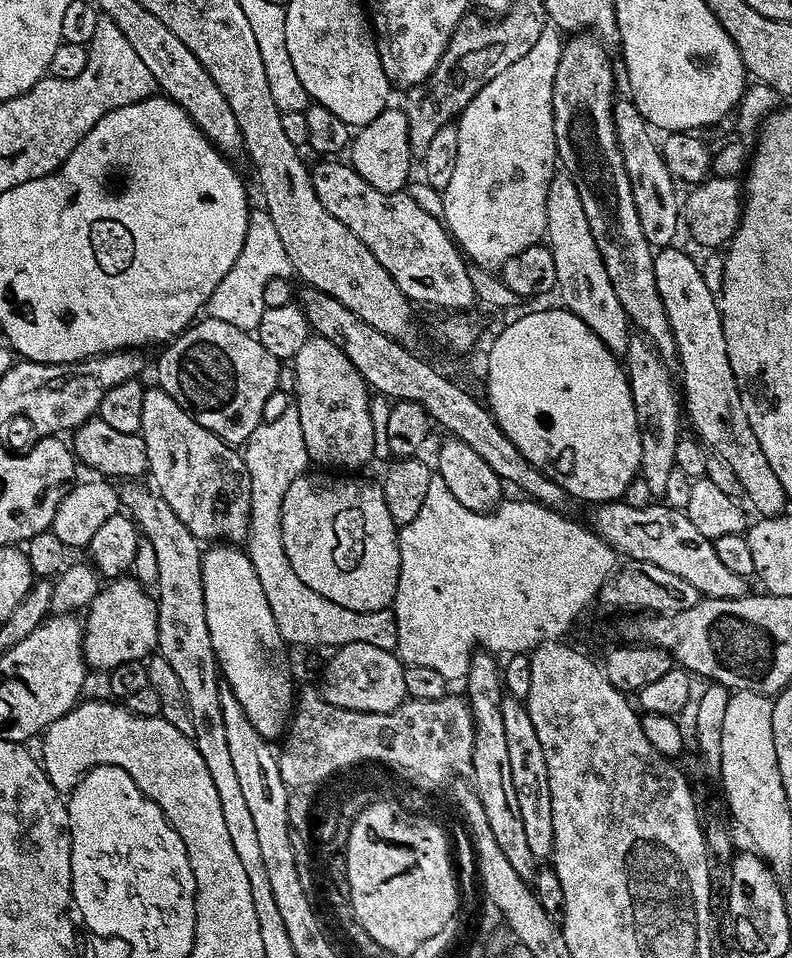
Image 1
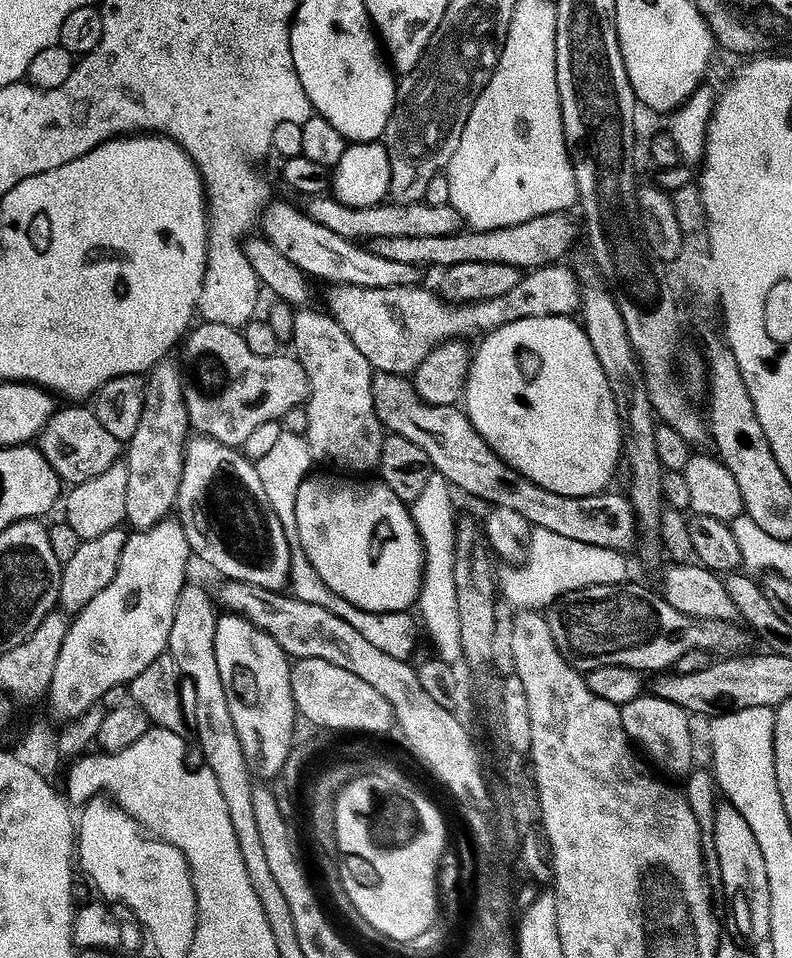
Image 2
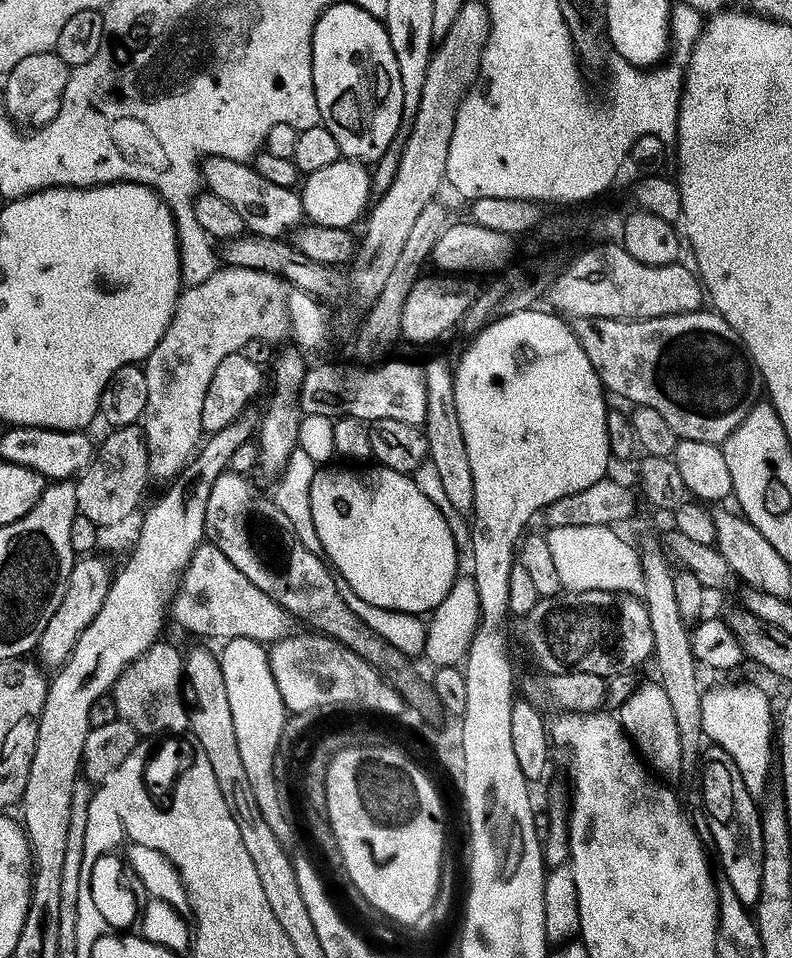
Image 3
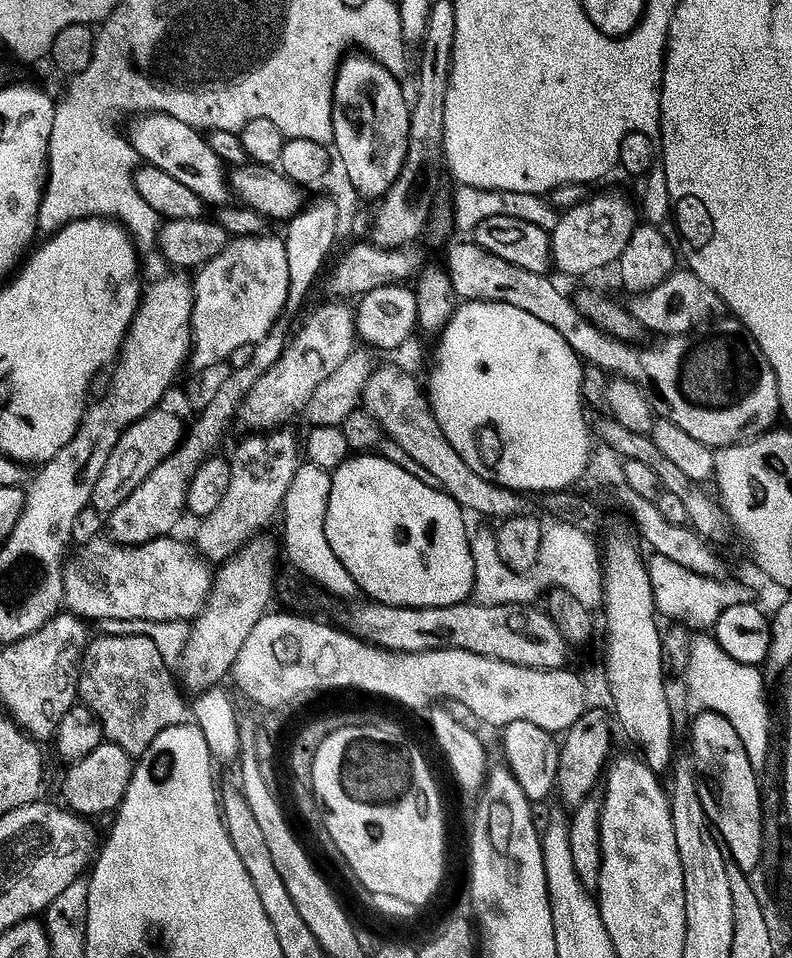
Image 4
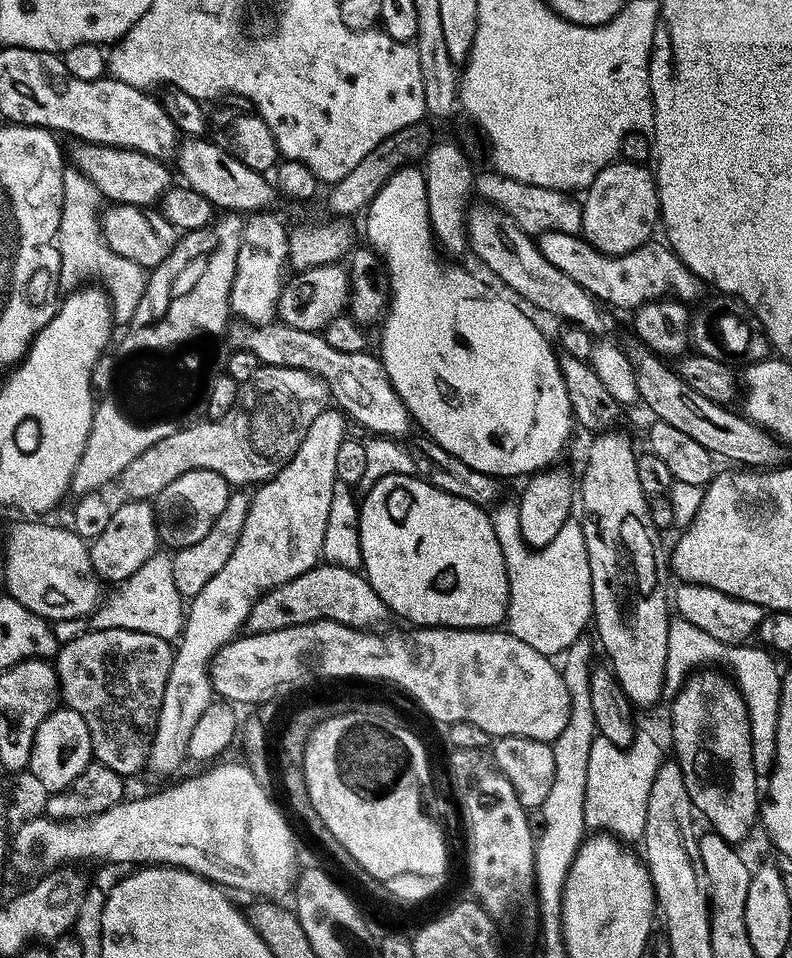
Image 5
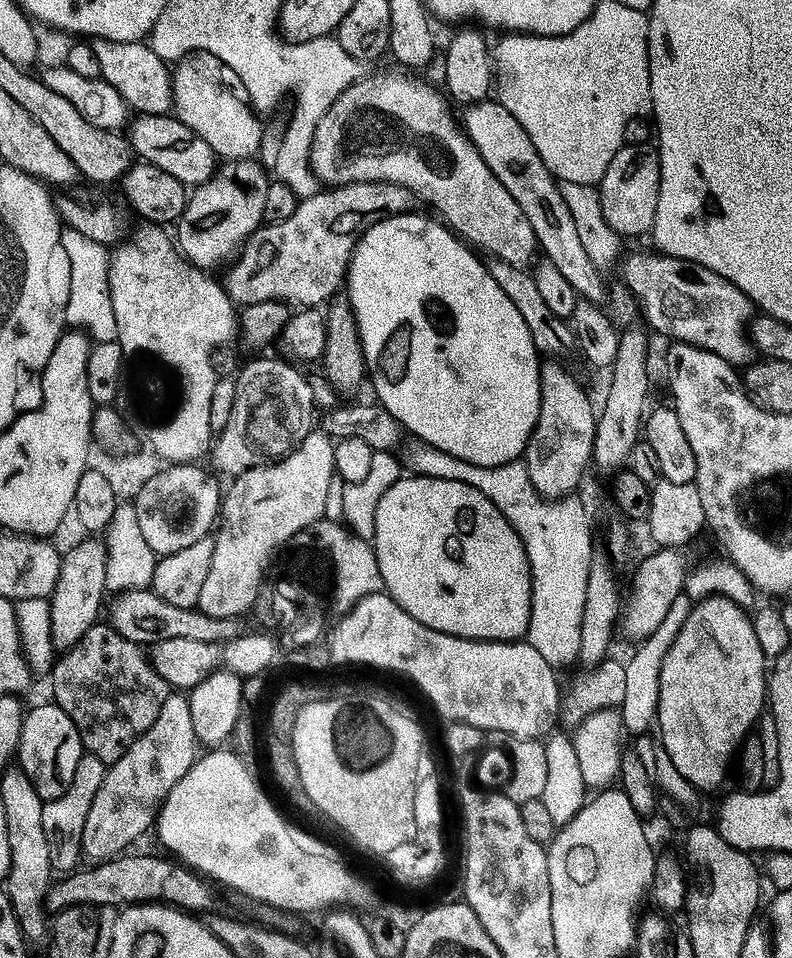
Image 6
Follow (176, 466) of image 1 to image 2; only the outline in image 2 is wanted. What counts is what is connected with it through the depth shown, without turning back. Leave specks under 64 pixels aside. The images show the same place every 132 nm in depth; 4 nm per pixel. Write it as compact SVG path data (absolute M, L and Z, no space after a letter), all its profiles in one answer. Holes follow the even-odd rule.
M197 435L189 439L184 449L182 478L178 486L174 512L186 534L189 553L195 559L197 556L202 563L209 564L216 572L221 572L224 580L246 582L265 593L278 592L288 584L291 545L282 530L282 524L278 522L278 518L274 518L274 510L270 510L266 498L260 493L260 483L255 478L256 465L243 451L237 450L233 445ZM216 491L229 492L232 496L244 495L248 499L244 504L244 513L236 517L231 516L224 508L216 508Z

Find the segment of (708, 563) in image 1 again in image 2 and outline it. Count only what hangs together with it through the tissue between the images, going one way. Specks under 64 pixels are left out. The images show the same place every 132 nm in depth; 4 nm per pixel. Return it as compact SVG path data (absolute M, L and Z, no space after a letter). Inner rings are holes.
M394 372L373 375L372 401L381 425L389 433L400 435L421 447L433 469L446 477L453 489L461 488L466 495L485 500L485 505L514 510L539 531L574 538L574 542L624 552L638 537L636 516L627 495L605 490L594 496L567 496L554 494L554 490L542 490L542 486L519 476L508 464L503 464L457 405L428 404L416 393L416 387L407 375Z

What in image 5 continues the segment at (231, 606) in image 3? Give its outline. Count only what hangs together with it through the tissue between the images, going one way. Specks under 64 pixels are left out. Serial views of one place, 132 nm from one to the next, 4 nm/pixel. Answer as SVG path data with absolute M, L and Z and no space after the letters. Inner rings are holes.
M20 518L17 524L8 528L4 536L4 584L7 595L12 596L27 610L53 622L60 619L83 621L91 616L101 603L100 586L102 579L91 562L89 541L84 540L71 528L62 528L58 523L39 524L36 518Z

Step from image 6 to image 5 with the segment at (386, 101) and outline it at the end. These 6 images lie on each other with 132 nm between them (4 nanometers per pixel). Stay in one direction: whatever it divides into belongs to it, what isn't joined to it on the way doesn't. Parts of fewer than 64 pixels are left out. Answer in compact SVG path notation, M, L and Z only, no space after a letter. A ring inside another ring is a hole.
M473 205L468 213L469 251L504 285L518 294L521 301L526 300L534 307L560 318L559 320L577 324L598 338L613 330L614 320L606 312L608 310L597 298L548 262L529 233L508 222L503 213L491 210L489 205L477 205Z

